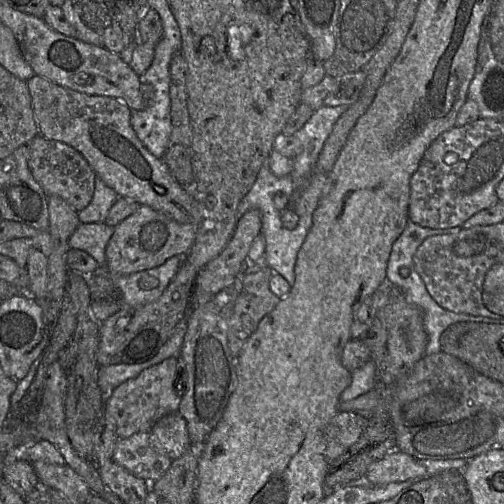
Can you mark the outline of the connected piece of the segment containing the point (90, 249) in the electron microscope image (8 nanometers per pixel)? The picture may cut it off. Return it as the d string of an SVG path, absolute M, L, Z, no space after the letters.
M105 222L80 223L68 240L69 248L88 253L100 270L106 270L105 249L113 231L114 227Z

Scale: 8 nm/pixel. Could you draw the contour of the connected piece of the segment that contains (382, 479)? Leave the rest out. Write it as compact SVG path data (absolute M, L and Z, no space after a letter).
M393 450L372 463L365 477L374 486L381 486L429 476L426 475L425 467L416 458L399 450Z

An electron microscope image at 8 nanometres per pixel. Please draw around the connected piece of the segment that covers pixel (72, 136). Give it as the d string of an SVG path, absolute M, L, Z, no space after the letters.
M37 75L27 81L27 86L39 134L76 149L119 197L149 206L179 223L198 224L200 229L207 225L203 206L139 140L131 125L132 110L126 104L113 97L81 93Z

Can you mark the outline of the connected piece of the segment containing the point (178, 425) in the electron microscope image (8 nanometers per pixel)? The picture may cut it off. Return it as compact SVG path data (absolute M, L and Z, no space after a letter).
M172 412L160 418L149 430L149 443L156 452L174 460L182 456L190 447L187 422L178 412Z

